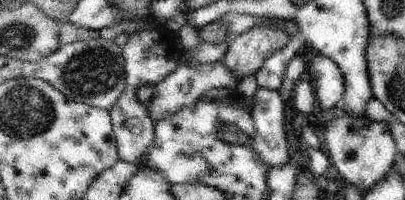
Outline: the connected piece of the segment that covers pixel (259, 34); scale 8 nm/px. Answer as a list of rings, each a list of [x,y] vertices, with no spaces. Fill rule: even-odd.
[[[265,18],[251,24],[245,32],[237,34],[231,42],[227,52],[223,54],[223,64],[231,70],[239,80],[249,74],[257,74],[263,62],[275,54],[277,50],[285,48],[289,42],[289,34],[283,32],[283,26],[277,24],[279,18]]]

